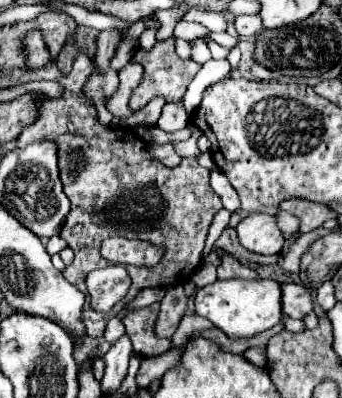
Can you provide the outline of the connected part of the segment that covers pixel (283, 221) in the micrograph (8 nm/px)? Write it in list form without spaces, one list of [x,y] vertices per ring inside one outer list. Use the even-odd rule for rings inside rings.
[[[277,211],[277,219],[279,219],[279,229],[287,235],[287,237],[297,237],[299,235],[299,219],[295,219],[293,215],[285,213],[285,211]]]

